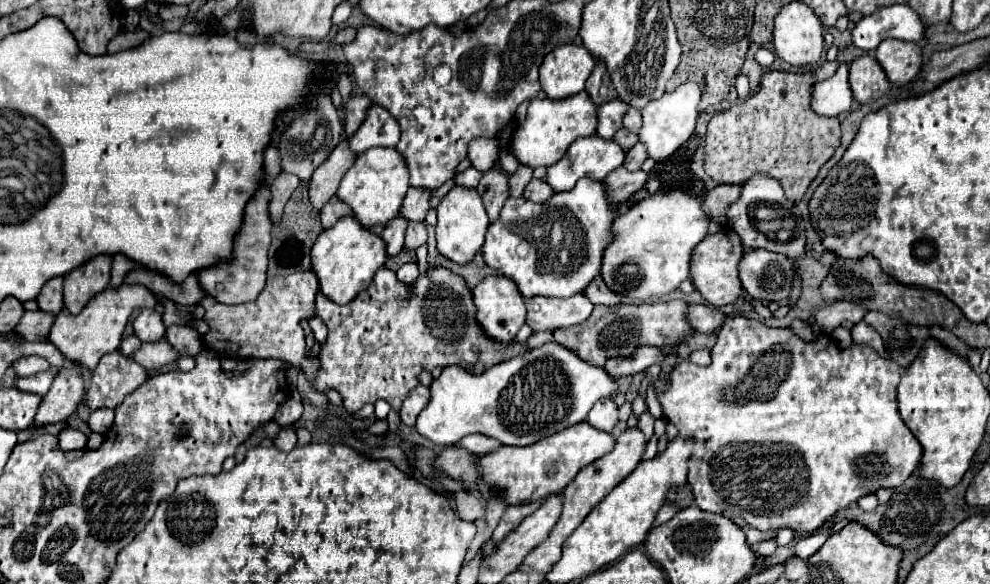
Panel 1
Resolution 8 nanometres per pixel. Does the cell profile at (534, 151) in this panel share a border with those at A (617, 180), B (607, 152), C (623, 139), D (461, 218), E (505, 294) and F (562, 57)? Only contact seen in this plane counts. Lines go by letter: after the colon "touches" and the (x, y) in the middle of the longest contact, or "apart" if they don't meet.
A: apart
B: touches (569, 146)
C: apart
D: apart
E: apart
F: touches (566, 97)

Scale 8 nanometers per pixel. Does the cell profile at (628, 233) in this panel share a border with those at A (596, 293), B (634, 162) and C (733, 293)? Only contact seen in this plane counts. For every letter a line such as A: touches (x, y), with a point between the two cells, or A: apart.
A: touches (610, 288)
B: apart
C: touches (695, 250)

